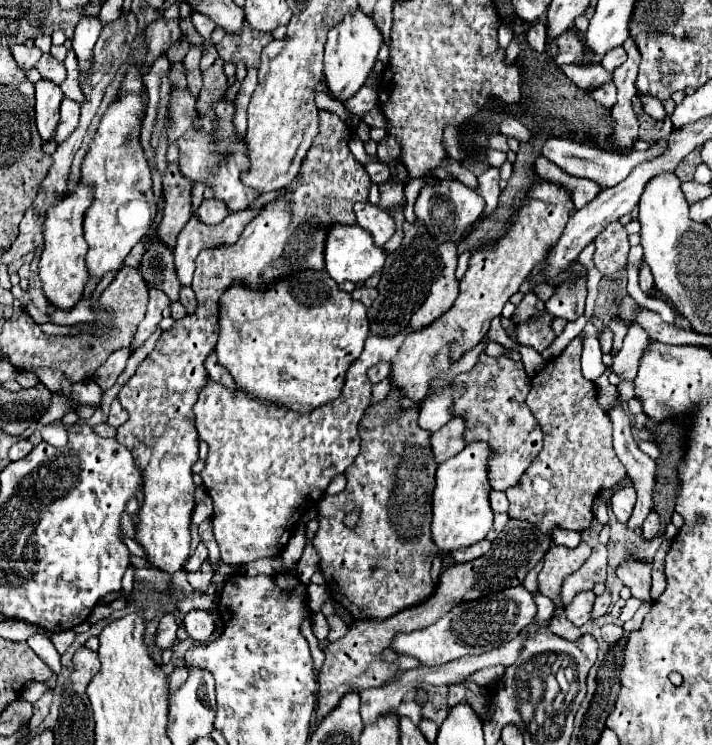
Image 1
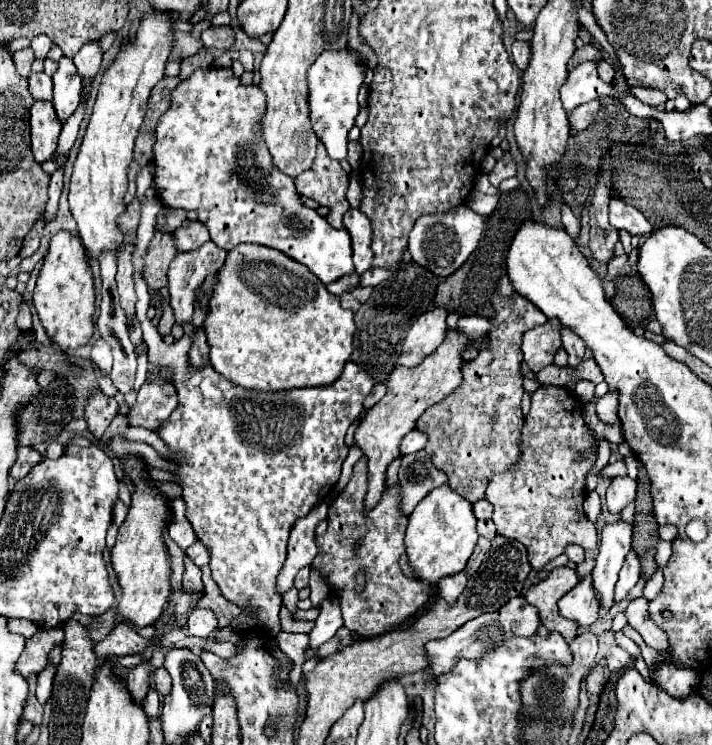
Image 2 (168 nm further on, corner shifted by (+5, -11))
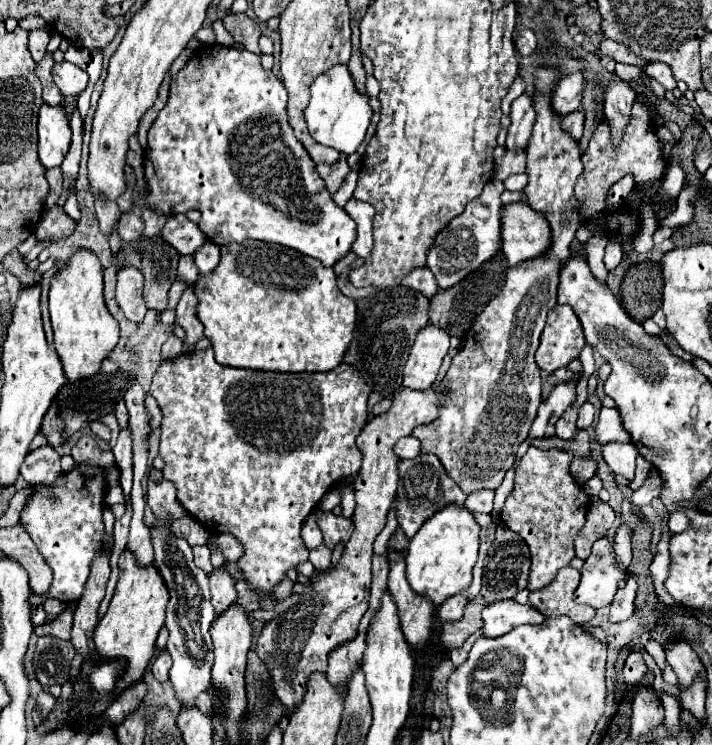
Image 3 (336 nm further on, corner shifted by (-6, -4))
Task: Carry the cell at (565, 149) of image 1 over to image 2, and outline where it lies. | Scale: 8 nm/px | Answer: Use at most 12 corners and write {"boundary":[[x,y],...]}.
{"boundary":[[609,202],[609,224],[631,236],[653,230],[643,212]]}

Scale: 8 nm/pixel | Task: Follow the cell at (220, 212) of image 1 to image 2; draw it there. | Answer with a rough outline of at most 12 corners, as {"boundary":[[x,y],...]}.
{"boundary":[[185,220],[175,232],[177,252],[191,252],[209,240],[201,222]]}

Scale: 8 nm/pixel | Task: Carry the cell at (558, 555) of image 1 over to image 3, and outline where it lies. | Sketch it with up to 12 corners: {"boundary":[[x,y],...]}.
{"boundary":[[566,565],[552,583],[530,593],[544,617],[588,623],[596,611],[576,605],[580,571]]}

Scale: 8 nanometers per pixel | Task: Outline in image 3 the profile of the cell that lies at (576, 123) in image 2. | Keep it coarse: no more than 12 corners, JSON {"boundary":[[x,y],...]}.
{"boundary":[[584,109],[564,117],[564,129],[578,141],[584,131]]}

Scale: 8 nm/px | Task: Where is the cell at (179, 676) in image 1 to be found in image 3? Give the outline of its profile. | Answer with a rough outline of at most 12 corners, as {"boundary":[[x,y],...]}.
{"boundary":[[160,651],[152,663],[158,681],[168,681],[172,659]]}

